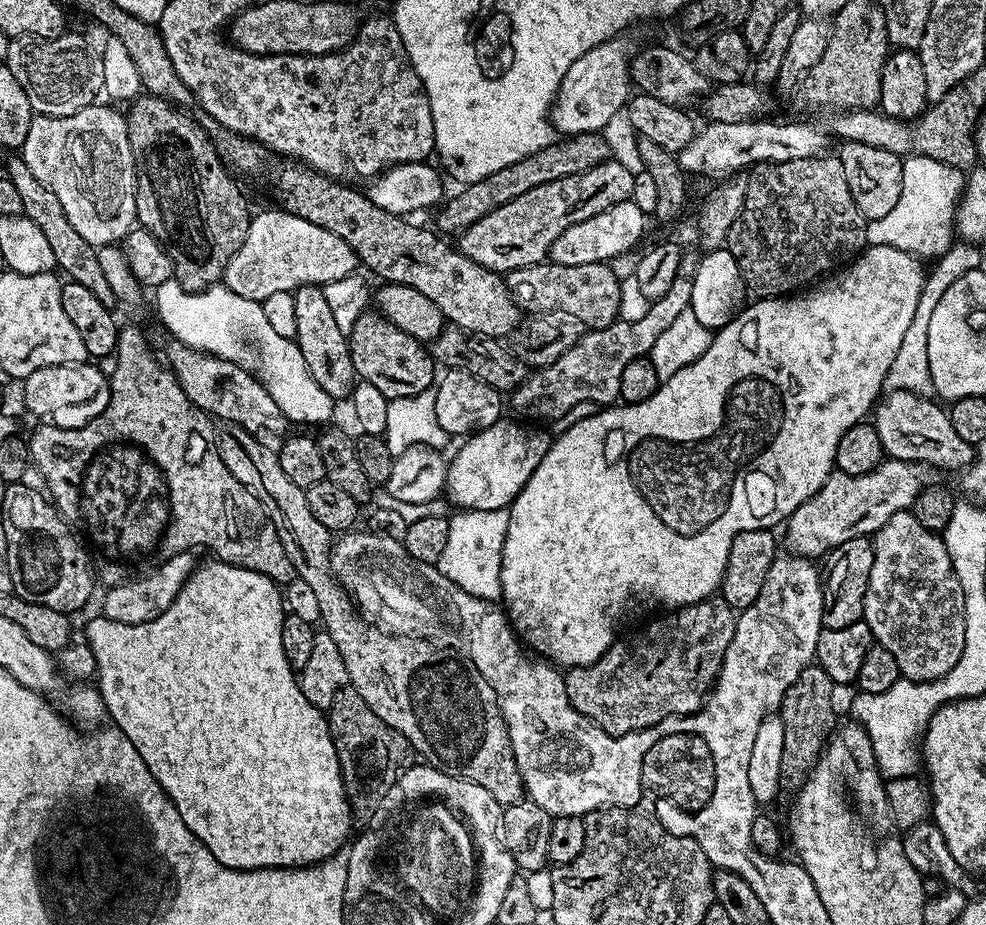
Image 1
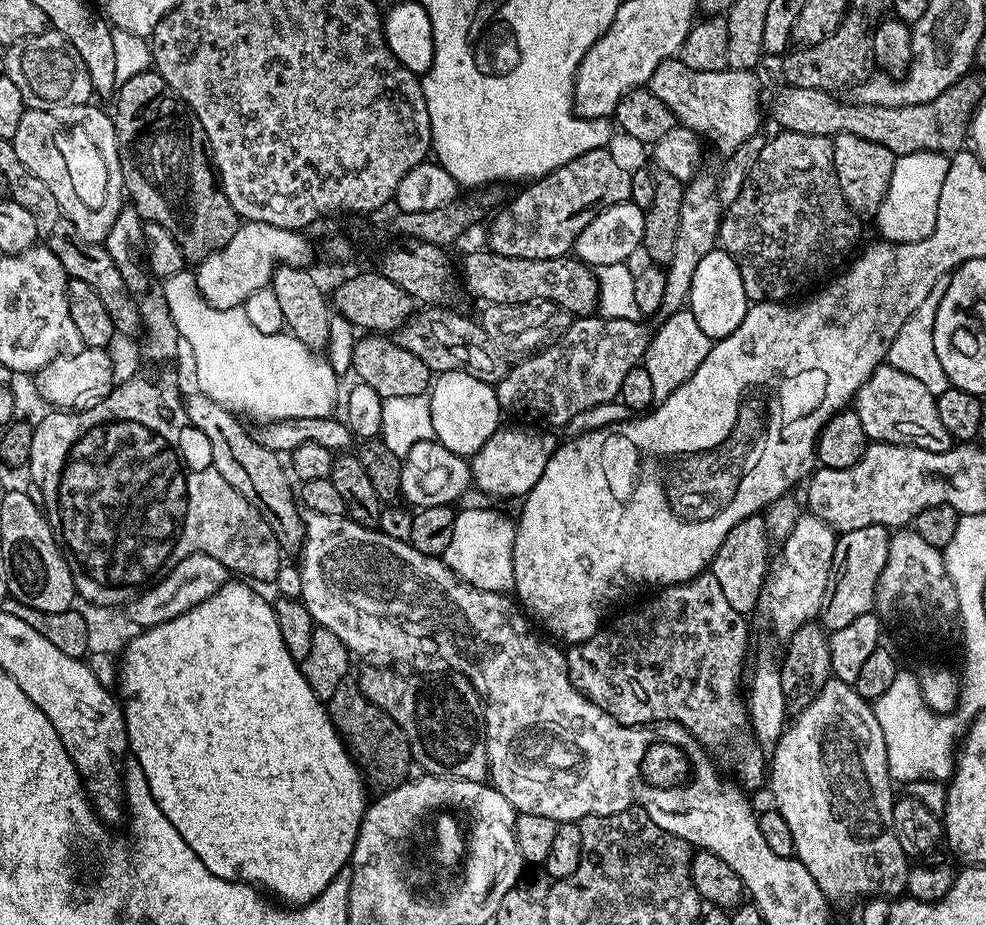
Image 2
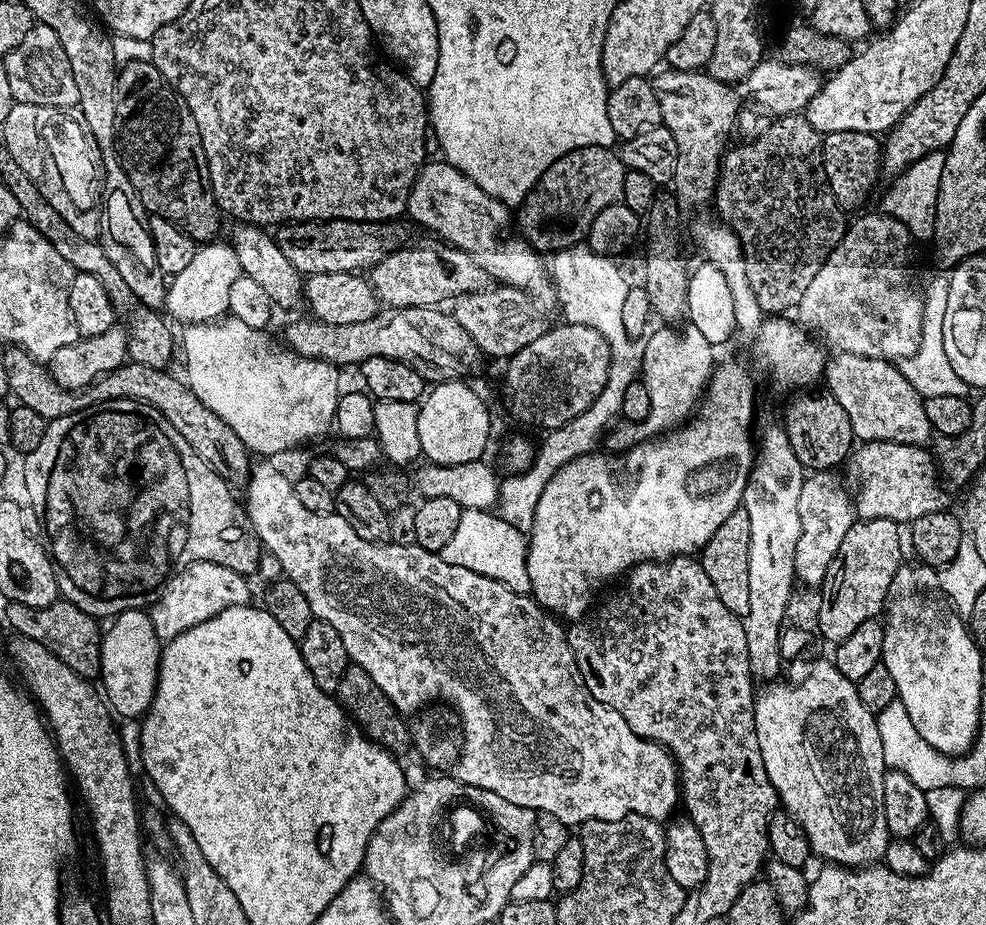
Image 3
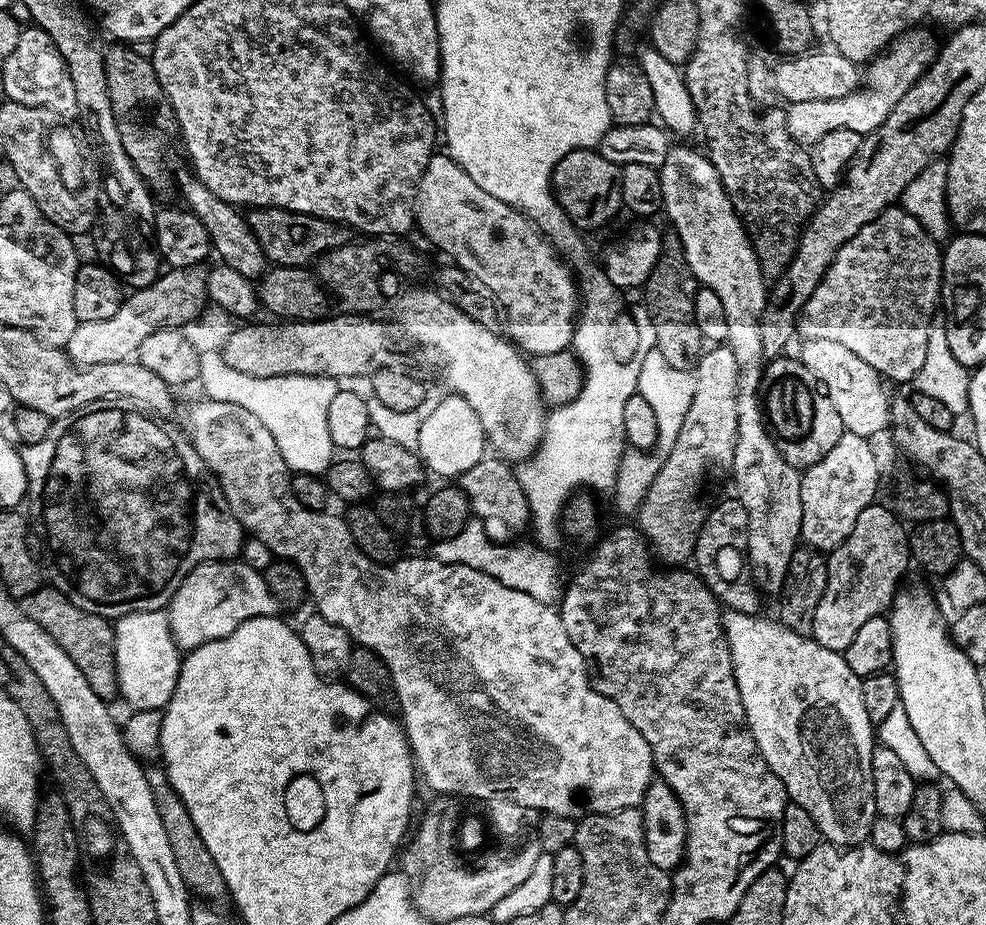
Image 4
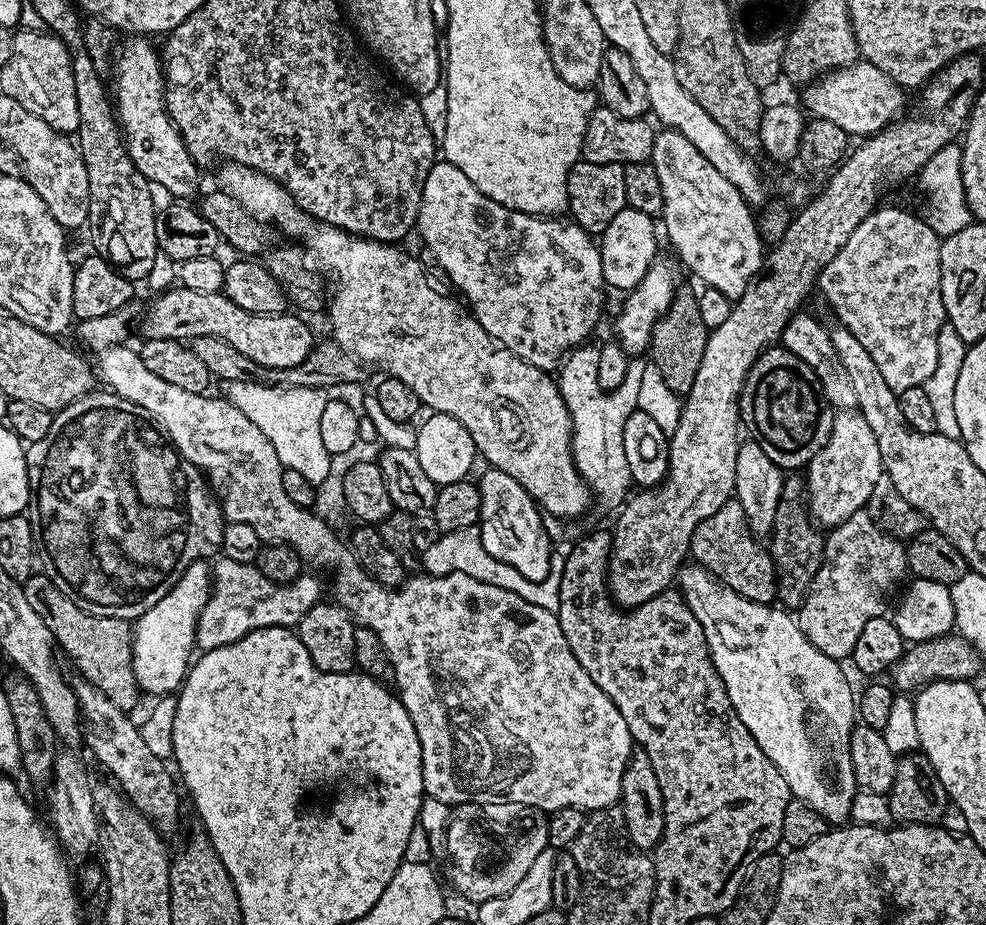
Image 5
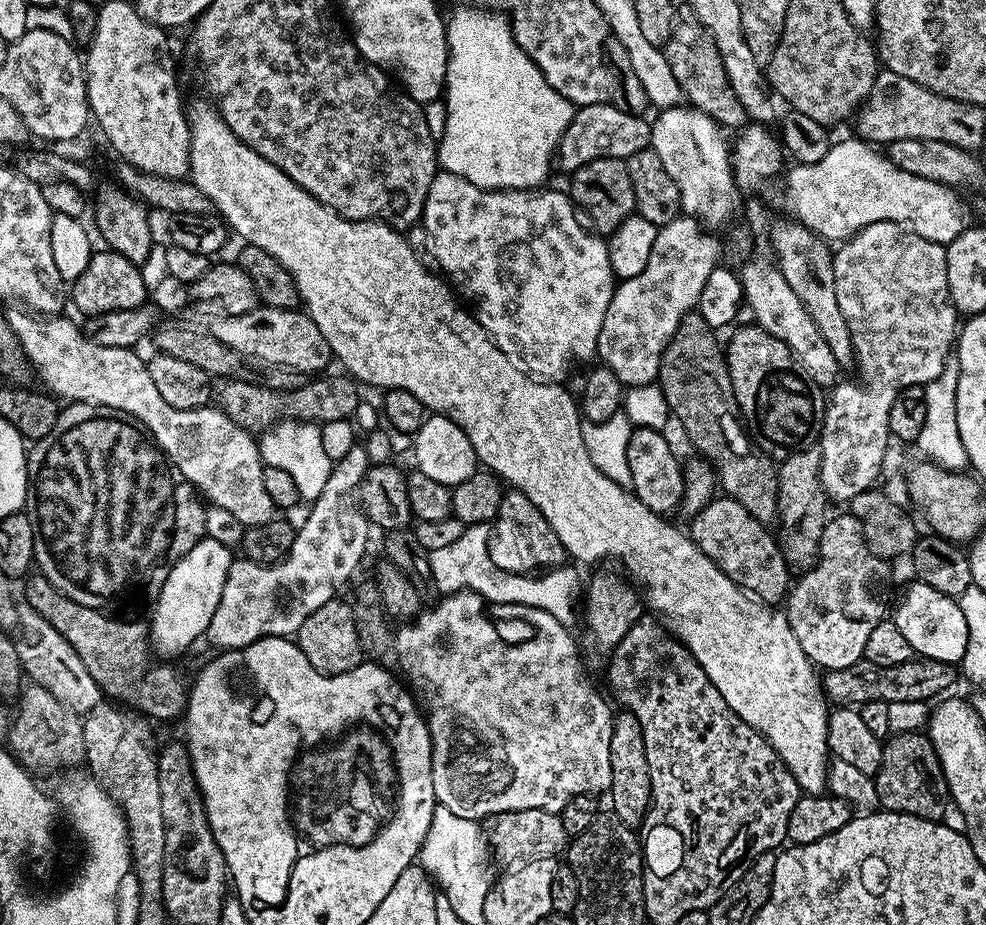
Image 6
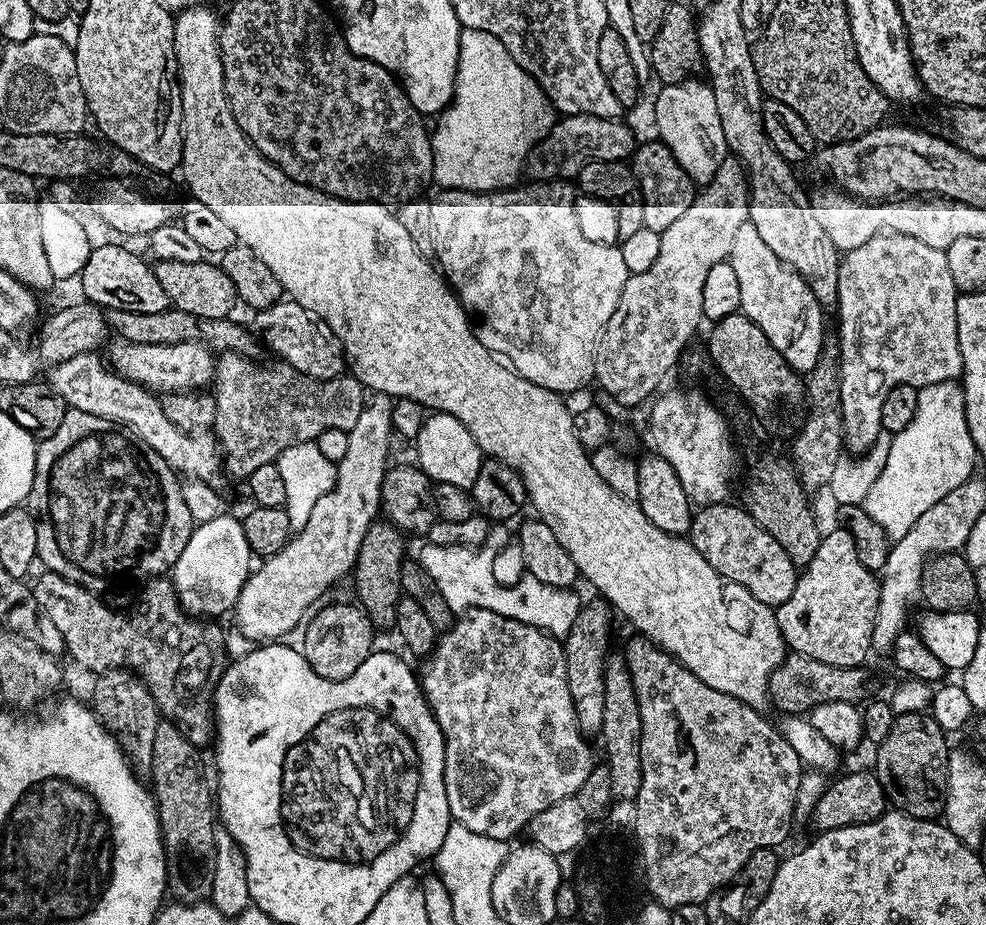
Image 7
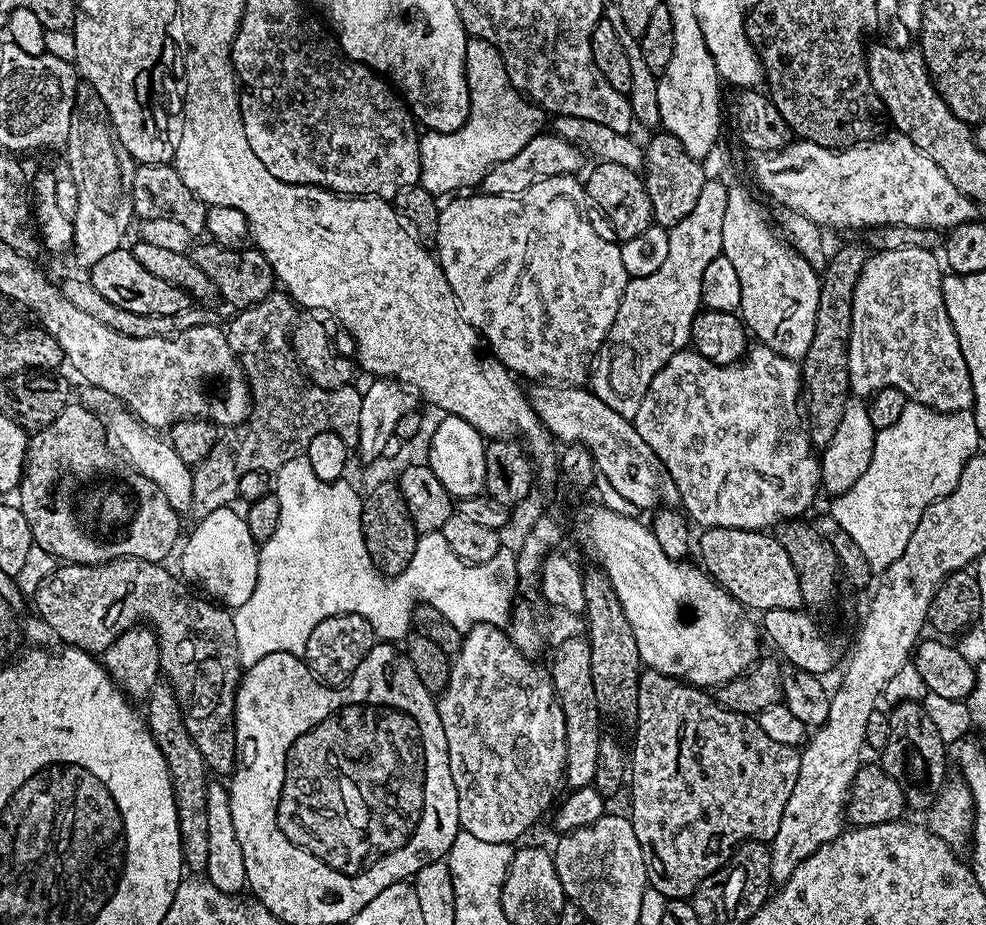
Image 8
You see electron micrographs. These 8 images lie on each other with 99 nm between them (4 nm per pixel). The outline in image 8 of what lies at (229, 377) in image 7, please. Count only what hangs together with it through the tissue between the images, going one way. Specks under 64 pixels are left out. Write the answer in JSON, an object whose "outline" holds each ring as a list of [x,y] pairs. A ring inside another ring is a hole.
{"outline":[[[273,290],[262,302],[249,308],[239,309],[235,315],[232,325],[227,325],[226,331],[230,350],[234,350],[244,376],[248,379],[248,388],[252,392],[252,410],[243,424],[225,427],[216,437],[214,450],[210,450],[210,454],[201,464],[195,465],[192,473],[194,482],[192,508],[197,517],[210,514],[219,508],[235,505],[240,494],[238,482],[242,482],[245,474],[251,472],[275,474],[279,468],[286,466],[286,462],[290,462],[290,458],[305,455],[310,442],[314,442],[318,434],[333,432],[349,446],[356,446],[359,442],[359,422],[363,400],[361,389],[359,387],[356,389],[356,386],[323,388],[304,373],[292,348],[290,335],[298,319],[296,301],[283,290]]]}

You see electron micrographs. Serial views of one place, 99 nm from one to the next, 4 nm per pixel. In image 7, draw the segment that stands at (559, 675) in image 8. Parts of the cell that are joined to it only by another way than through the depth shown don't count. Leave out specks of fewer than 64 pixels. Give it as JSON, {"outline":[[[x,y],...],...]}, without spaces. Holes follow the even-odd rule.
{"outline":[[[595,598],[581,607],[578,618],[574,618],[574,626],[570,626],[570,634],[563,637],[566,654],[566,678],[570,686],[570,698],[576,707],[576,721],[585,734],[599,733],[602,726],[602,709],[606,703],[606,682],[604,681],[604,663],[610,654],[612,644],[613,609],[607,600]]]}

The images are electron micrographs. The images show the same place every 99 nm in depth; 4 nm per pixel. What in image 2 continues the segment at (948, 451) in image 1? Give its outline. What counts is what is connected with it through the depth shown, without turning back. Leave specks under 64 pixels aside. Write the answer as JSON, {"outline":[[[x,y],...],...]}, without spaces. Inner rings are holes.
{"outline":[[[886,362],[874,370],[859,390],[856,391],[854,411],[862,418],[862,430],[866,430],[869,441],[886,444],[909,444],[922,450],[945,452],[954,446],[946,426],[938,419],[936,397],[910,374],[891,368]]]}

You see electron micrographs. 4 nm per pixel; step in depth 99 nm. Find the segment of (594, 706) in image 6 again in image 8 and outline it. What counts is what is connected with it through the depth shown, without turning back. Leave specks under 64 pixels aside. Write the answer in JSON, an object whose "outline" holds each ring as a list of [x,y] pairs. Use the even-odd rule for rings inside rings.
{"outline":[[[475,624],[464,632],[462,646],[451,657],[450,682],[446,682],[446,690],[438,696],[450,778],[454,778],[454,790],[458,790],[460,827],[474,834],[474,838],[482,838],[482,842],[515,845],[516,839],[548,807],[553,807],[556,791],[565,783],[564,712],[556,701],[551,671],[532,660],[535,659],[516,649],[511,635],[503,627]]]}

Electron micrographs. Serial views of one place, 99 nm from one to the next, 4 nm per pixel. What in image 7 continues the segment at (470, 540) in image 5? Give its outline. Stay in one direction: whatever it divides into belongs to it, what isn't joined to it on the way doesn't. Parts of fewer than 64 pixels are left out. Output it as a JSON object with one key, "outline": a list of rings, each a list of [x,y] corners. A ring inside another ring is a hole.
{"outline":[[[489,535],[479,547],[464,547],[458,544],[425,543],[418,555],[419,564],[426,574],[434,578],[434,586],[446,598],[453,610],[485,608],[494,614],[526,622],[530,626],[549,632],[551,636],[563,638],[570,634],[574,618],[578,618],[582,599],[572,588],[555,588],[538,582],[538,578],[521,575],[517,584],[499,584],[496,581],[496,536]]]}

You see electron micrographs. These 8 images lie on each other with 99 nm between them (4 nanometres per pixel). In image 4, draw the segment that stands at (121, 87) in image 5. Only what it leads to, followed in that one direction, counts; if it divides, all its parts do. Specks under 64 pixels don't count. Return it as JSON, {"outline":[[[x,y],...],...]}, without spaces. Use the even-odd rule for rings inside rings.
{"outline":[[[191,170],[180,173],[177,171],[174,176],[174,184],[177,189],[180,187],[180,192],[184,195],[185,200],[183,203],[188,211],[195,214],[198,222],[202,222],[202,226],[206,226],[206,234],[210,234],[212,239],[212,252],[220,255],[219,259],[223,263],[238,270],[238,274],[249,278],[263,276],[266,271],[264,251],[258,238],[254,238],[247,219],[233,205],[227,204],[225,200],[215,196]]]}

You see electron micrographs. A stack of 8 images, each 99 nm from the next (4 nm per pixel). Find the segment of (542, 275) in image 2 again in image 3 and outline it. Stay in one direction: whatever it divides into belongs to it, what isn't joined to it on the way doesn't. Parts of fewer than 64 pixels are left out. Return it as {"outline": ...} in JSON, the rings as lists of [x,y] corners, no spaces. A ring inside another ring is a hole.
{"outline":[[[439,238],[428,239],[432,240],[424,240],[421,244],[409,243],[383,258],[370,270],[370,283],[381,305],[388,308],[434,308],[443,305],[443,300],[452,302],[457,296],[476,292],[485,287],[486,273],[476,265],[474,258],[470,258],[470,254],[466,254],[455,244],[447,243]]]}

